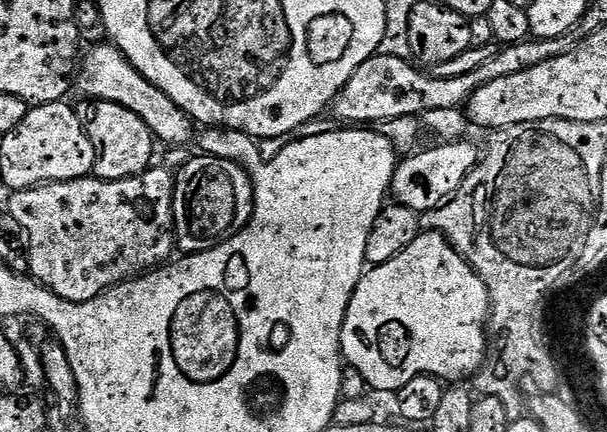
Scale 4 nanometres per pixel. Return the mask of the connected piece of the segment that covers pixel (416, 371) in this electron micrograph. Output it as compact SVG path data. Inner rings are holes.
M423 231L415 236L414 241L409 244L401 253L397 253L397 257L393 257L389 261L385 261L379 267L371 267L359 280L357 289L353 293L353 297L347 306L345 313L345 321L343 322L343 342L341 344L341 354L350 366L357 369L364 378L366 386L373 389L376 387L379 391L391 391L397 393L405 385L409 385L409 381L413 381L413 377L421 377L422 375L431 375L440 381L463 381L466 375L471 375L483 367L487 354L487 339L489 340L489 316L491 313L491 298L487 292L487 286L481 281L481 277L471 268L470 263L456 251L451 244L450 238L440 235L437 231Z

